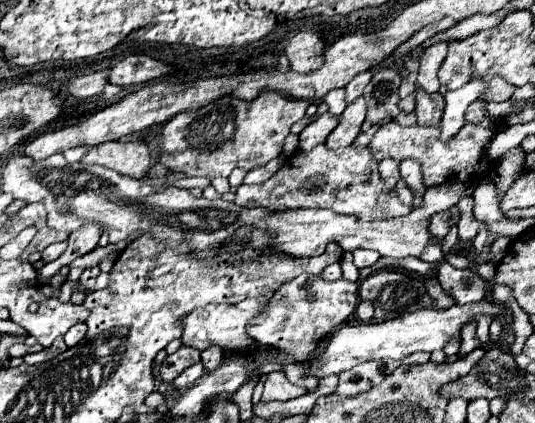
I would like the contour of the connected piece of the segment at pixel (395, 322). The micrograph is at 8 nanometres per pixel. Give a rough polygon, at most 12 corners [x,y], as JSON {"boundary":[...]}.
{"boundary":[[489,301],[421,309],[381,323],[343,325],[305,375],[435,351]]}

